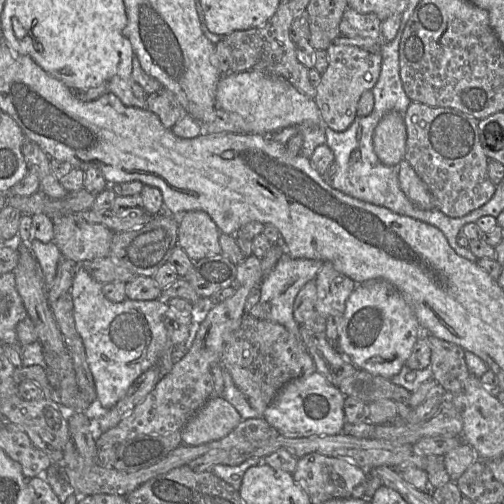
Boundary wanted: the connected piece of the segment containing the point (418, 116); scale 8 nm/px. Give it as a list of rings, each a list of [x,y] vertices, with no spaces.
[[[412,101],[404,116],[406,159],[428,187],[434,208],[449,217],[463,217],[487,203],[496,185],[487,171],[489,158],[480,143],[479,120],[449,107],[431,107]]]

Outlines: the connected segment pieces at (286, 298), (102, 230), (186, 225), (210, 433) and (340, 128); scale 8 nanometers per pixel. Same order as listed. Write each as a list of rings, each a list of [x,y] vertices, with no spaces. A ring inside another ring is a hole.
[[[286,252],[281,256],[274,269],[261,282],[261,295],[258,303],[250,310],[249,315],[261,319],[269,320],[283,325],[298,340],[302,340],[300,335],[300,324],[293,316],[293,304],[299,291],[306,283],[313,280],[321,270],[324,262],[314,259],[295,259]]]
[[[74,214],[53,217],[53,242],[62,256],[82,263],[109,256],[113,231]]]
[[[179,211],[172,216],[178,222],[178,245],[193,262],[221,254],[221,232],[206,212]]]
[[[212,395],[182,428],[182,443],[194,446],[219,440],[241,421],[240,414],[231,403]]]
[[[339,36],[326,50],[329,65],[316,86],[314,101],[326,126],[336,132],[343,132],[350,127],[357,117],[358,102],[365,91],[371,91],[381,72],[382,40],[371,38],[351,38]]]

